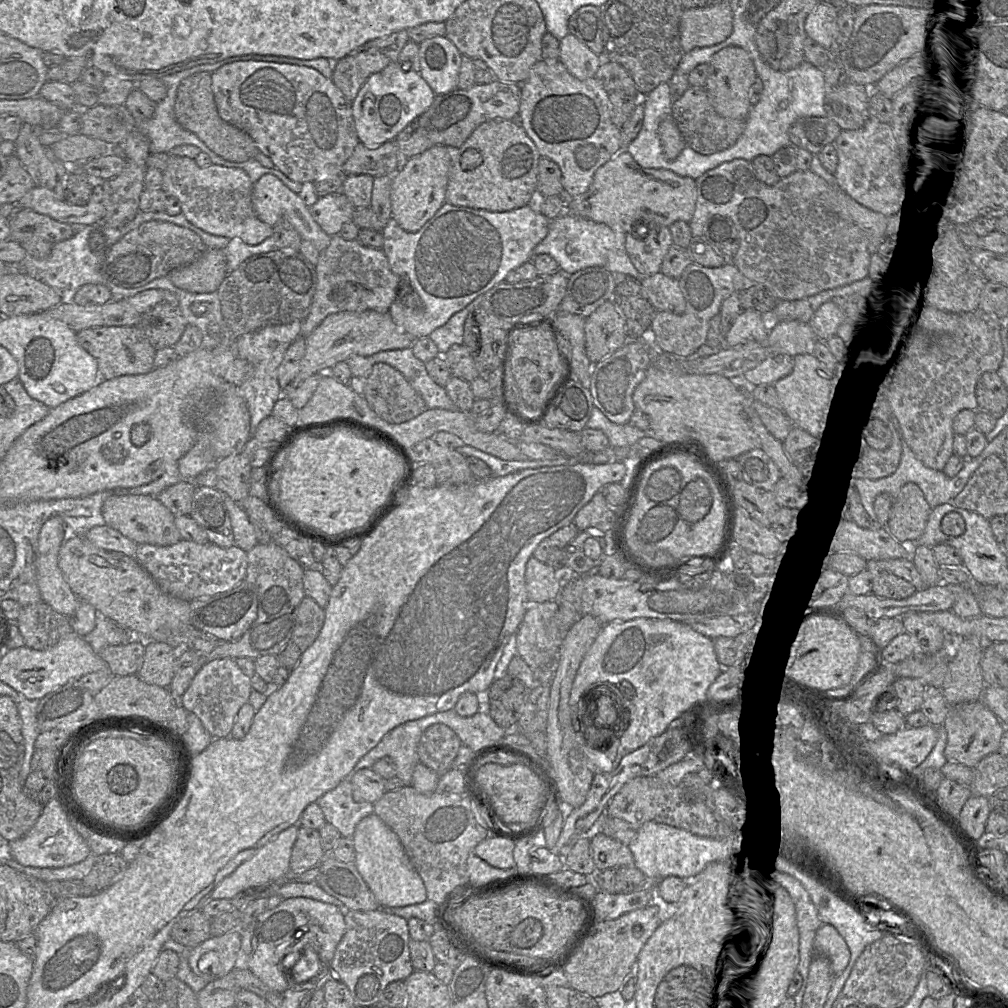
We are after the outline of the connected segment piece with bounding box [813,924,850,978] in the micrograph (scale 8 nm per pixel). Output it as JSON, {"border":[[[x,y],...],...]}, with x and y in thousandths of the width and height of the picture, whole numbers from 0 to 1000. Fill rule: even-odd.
{"border":[[[814,917],[808,932],[808,948],[817,948],[823,953],[824,961],[831,968],[840,959],[843,942],[830,922],[822,917]]]}

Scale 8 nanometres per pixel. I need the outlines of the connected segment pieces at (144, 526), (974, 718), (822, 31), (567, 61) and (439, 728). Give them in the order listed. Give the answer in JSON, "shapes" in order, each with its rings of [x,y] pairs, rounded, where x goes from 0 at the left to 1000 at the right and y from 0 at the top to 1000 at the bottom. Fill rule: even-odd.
{"shapes":[[[[110,491],[102,499],[101,511],[104,521],[136,540],[167,542],[181,535],[173,519],[174,511],[149,491]]],[[[972,695],[954,697],[940,702],[935,719],[939,728],[937,750],[939,756],[948,756],[963,763],[978,750],[990,746],[998,721],[989,710]]],[[[812,3],[799,20],[801,37],[822,50],[831,37],[830,19],[831,11],[825,5]]],[[[565,33],[555,42],[555,60],[569,76],[581,79],[590,75],[595,61],[587,50]]],[[[434,717],[419,728],[414,740],[416,756],[432,765],[436,770],[448,762],[457,735],[443,719]]]]}

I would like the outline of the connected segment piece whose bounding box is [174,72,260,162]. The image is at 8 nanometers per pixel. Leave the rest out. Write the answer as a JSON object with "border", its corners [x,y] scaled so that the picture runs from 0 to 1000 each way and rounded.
{"border":[[[198,71],[184,77],[178,84],[173,105],[177,122],[195,134],[204,145],[219,157],[229,161],[244,161],[258,150],[242,130],[223,121],[217,114],[210,89],[209,72]]]}

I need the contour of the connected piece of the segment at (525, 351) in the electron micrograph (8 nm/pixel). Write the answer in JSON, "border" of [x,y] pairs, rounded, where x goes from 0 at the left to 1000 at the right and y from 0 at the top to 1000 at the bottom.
{"border":[[[542,322],[514,327],[508,331],[507,353],[501,370],[501,394],[507,405],[517,414],[535,414],[560,372],[558,356]]]}

